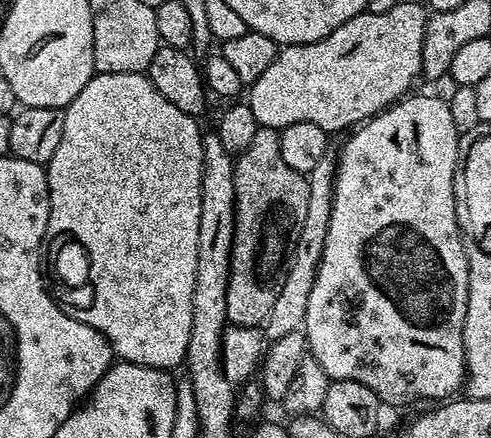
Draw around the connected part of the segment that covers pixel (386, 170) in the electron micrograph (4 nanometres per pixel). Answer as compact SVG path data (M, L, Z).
M413 93L404 99L398 99L393 106L385 108L372 119L360 124L348 136L350 139L346 141L345 148L341 151L341 159L336 160L337 174L333 185L331 221L327 225L327 245L323 245L323 261L319 265L315 286L311 289L311 298L307 301L307 317L303 328L312 358L317 359L319 365L323 365L330 380L359 381L359 385L367 385L367 389L371 389L371 393L375 393L375 397L379 397L382 404L389 406L390 403L393 407L413 403L416 399L448 400L462 390L465 382L463 321L467 317L469 266L465 246L461 240L461 230L457 224L457 206L453 188L457 172L459 134L455 129L448 103L439 101L428 93L417 94Z

